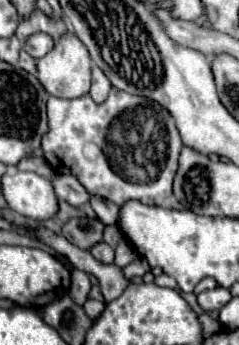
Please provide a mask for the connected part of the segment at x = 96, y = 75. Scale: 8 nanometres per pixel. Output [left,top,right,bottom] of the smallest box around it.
[90,66,112,102]

